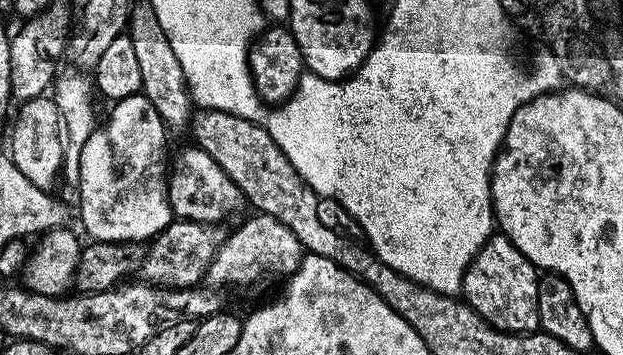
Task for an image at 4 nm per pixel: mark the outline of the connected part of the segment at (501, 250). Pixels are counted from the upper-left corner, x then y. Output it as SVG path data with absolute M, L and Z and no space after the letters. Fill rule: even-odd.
M493 233L488 242L476 253L476 258L464 273L463 301L477 310L488 323L510 334L536 332L541 329L538 314L537 267L522 256L518 248L502 233Z

